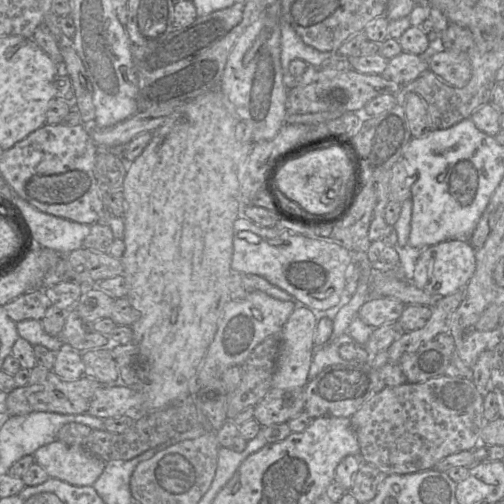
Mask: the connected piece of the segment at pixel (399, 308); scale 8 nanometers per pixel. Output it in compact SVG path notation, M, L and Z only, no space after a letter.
M371 297L359 309L358 318L372 328L399 319L406 305L389 297Z

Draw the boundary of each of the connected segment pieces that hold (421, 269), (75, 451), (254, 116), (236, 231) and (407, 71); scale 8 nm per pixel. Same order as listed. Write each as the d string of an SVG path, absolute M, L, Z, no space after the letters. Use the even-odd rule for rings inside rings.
M452 239L421 250L411 279L415 285L433 297L445 297L463 289L476 269L474 250L467 239Z
M57 439L37 449L33 456L49 477L75 486L92 486L106 466L84 448Z
M265 14L238 37L224 68L219 90L232 104L236 114L250 127L250 140L253 143L272 139L286 123L287 88L290 84L283 73L280 54L280 26Z
M244 216L233 225L231 270L258 275L282 291L291 294L293 302L311 310L327 310L340 303L346 284L346 270L353 254L337 243L298 236L275 227L261 227Z
M402 52L388 60L387 67L381 75L387 80L405 85L414 81L426 70L428 70L428 62L423 57Z

